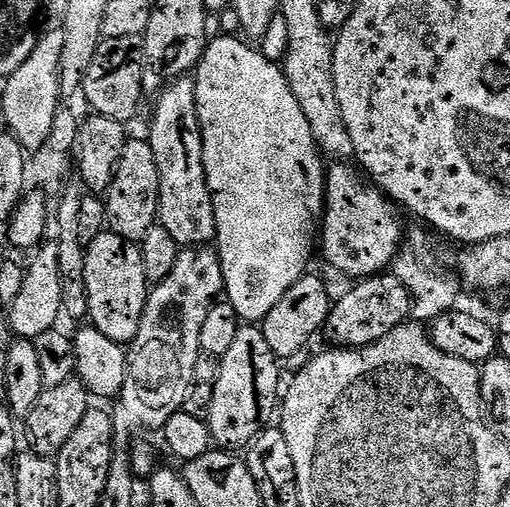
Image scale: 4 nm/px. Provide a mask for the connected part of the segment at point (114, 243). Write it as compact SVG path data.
M108 229L95 236L88 244L87 295L89 297L88 318L103 337L122 345L132 344L139 333L145 302L149 300L151 284L143 269L141 248L136 242L119 237Z

